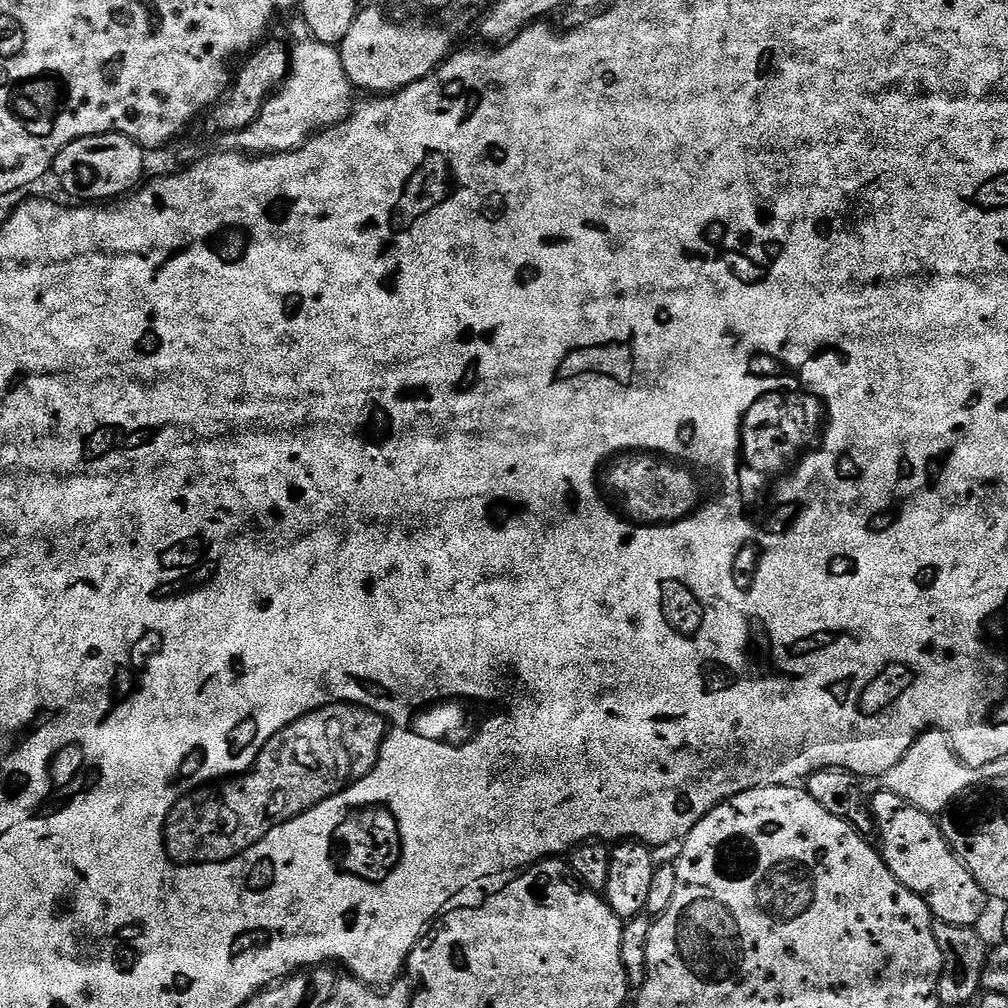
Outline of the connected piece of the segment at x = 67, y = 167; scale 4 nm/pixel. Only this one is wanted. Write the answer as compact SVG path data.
M117 132L94 134L70 142L52 164L51 175L76 202L112 202L129 195L145 179L145 149L136 140Z

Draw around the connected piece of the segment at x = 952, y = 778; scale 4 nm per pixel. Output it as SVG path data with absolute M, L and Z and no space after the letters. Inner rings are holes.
M929 728L917 736L898 766L886 770L886 774L879 777L878 784L883 791L898 794L898 798L906 798L906 802L914 802L914 806L924 812L939 814L946 811L969 788L975 788L993 776L1005 775L1004 766L1000 762L993 763L991 767L977 766L961 760L948 739L948 733L941 728Z

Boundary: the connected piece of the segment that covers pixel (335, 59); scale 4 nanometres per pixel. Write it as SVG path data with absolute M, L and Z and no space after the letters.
M296 22L296 25L292 28L292 36L296 41L291 41L290 44L290 55L292 57L292 67L288 69L288 79L268 97L268 102L264 108L258 114L258 118L250 126L246 126L240 132L231 133L230 140L232 140L231 147L239 150L245 154L271 154L274 152L292 152L296 148L301 148L312 136L316 135L317 132L323 132L325 128L335 128L336 125L340 124L343 120L348 119L348 115L352 113L354 107L354 89L350 78L346 74L346 66L342 66L342 58L340 57L339 47L335 44L327 44L326 42L320 42L318 38L314 38L314 34L306 27L303 22Z

